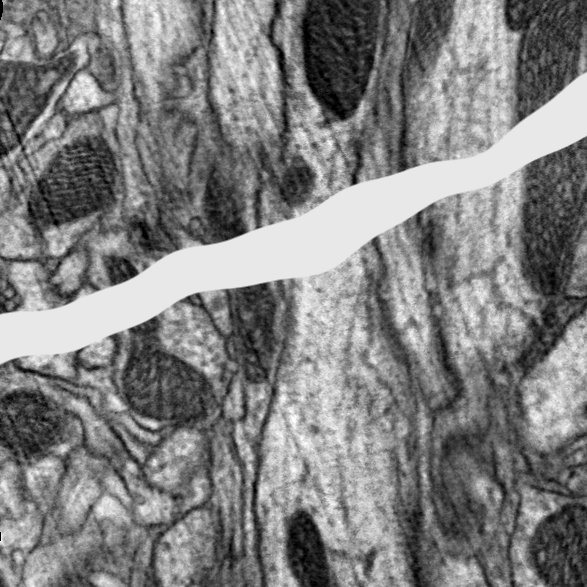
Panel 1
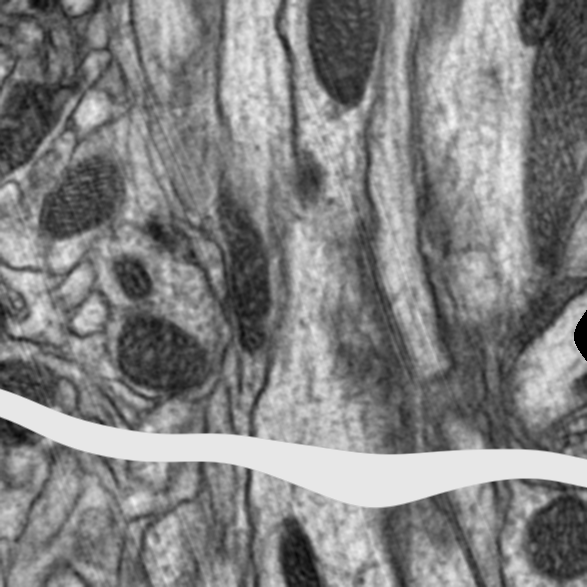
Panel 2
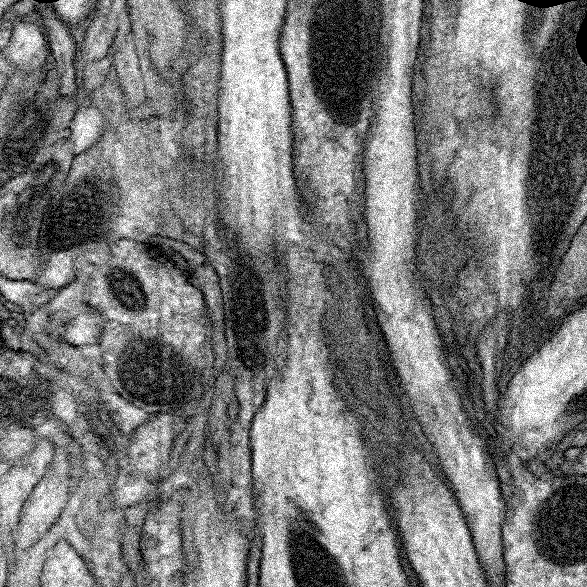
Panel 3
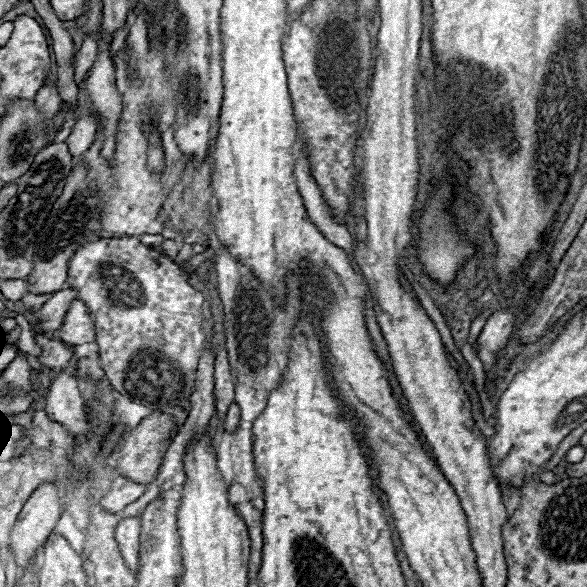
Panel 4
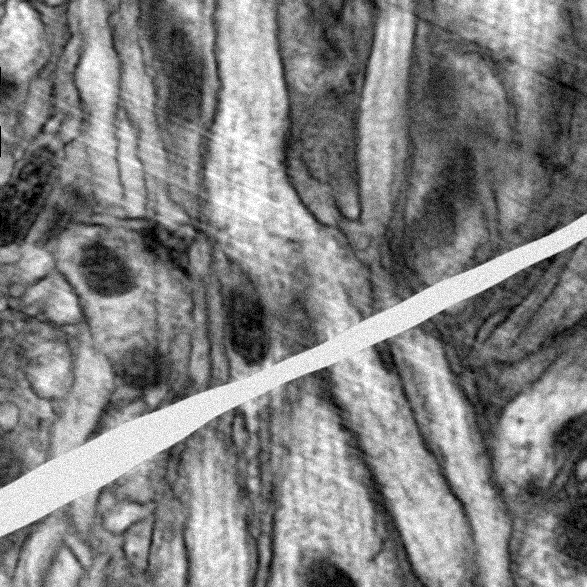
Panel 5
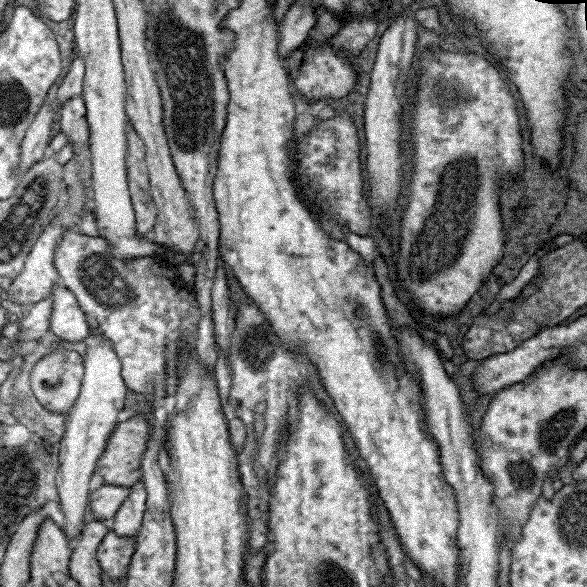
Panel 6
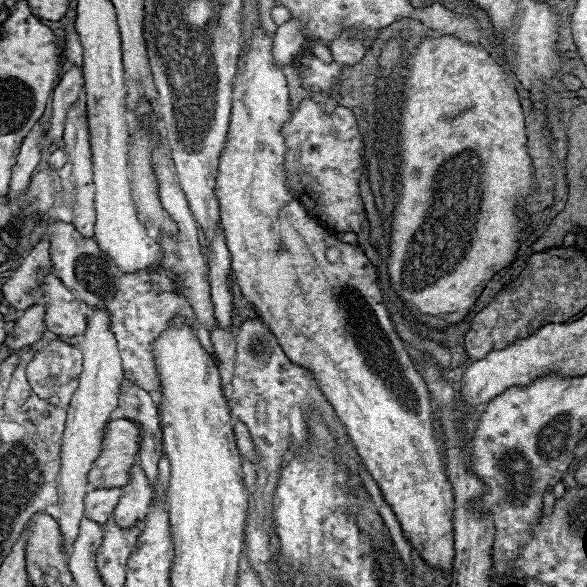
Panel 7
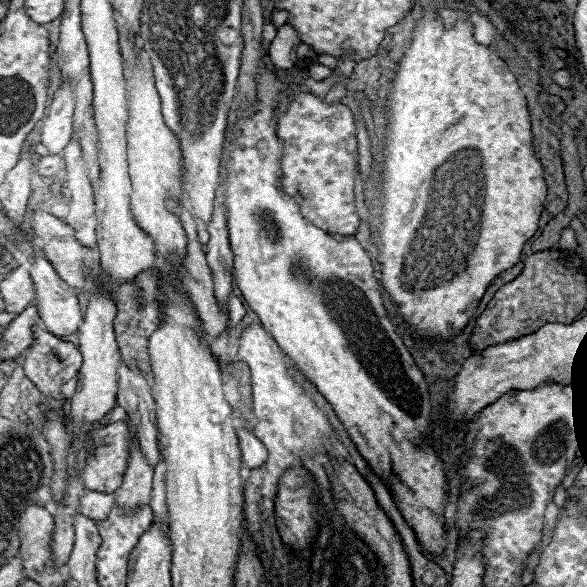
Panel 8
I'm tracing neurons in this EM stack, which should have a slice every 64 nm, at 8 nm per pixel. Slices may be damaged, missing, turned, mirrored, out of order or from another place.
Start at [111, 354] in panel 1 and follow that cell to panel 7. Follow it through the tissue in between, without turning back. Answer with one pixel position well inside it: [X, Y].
[63, 316]

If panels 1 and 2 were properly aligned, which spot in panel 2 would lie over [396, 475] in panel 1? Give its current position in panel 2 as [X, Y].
[391, 438]

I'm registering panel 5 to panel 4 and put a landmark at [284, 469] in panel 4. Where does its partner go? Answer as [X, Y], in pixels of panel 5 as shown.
[290, 480]

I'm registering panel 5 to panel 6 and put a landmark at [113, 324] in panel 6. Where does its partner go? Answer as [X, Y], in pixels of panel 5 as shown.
[104, 307]

